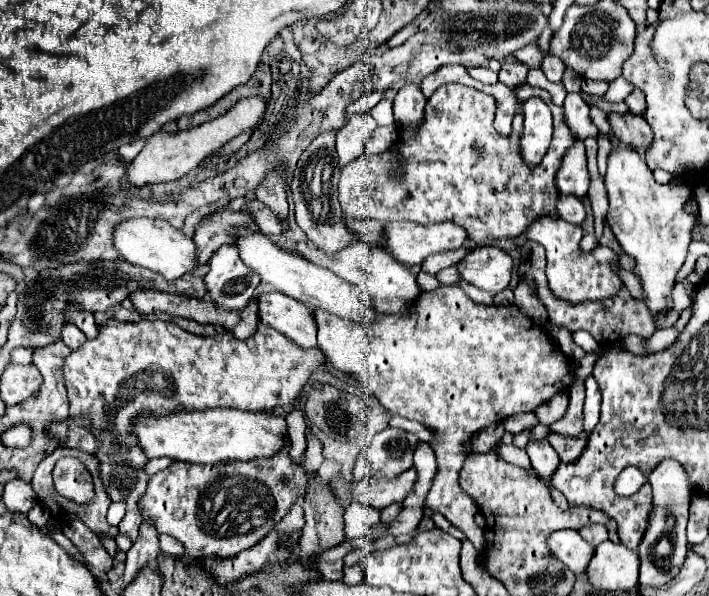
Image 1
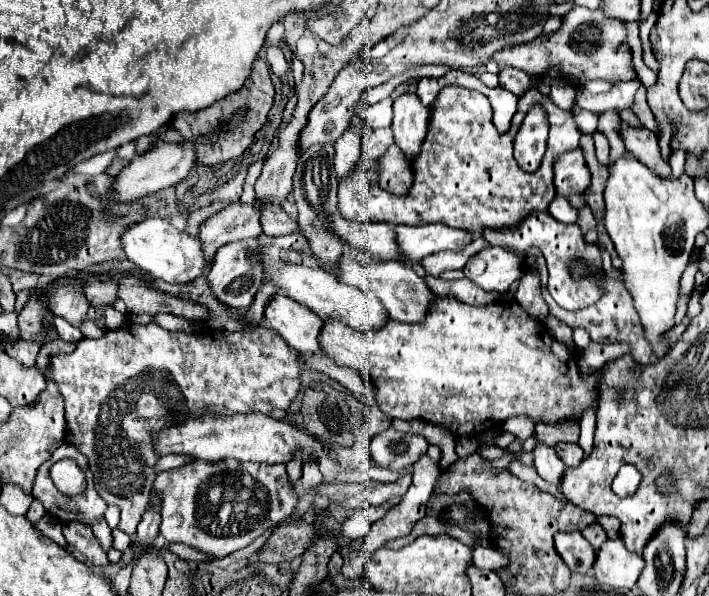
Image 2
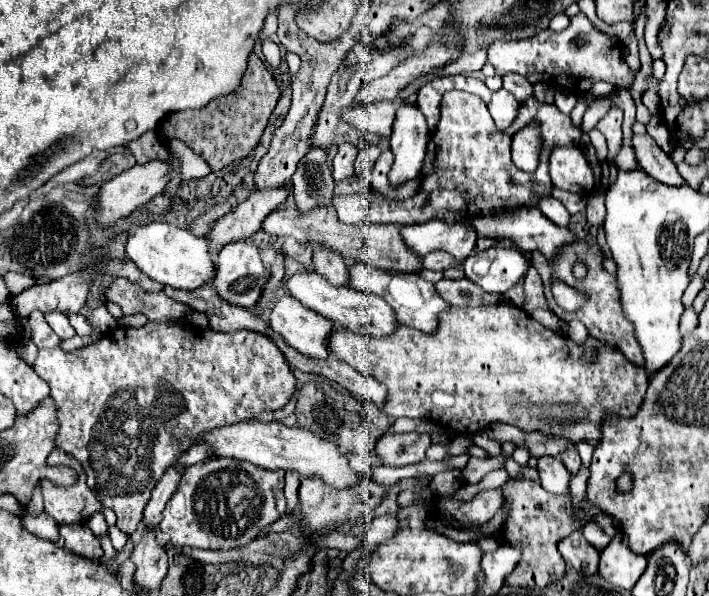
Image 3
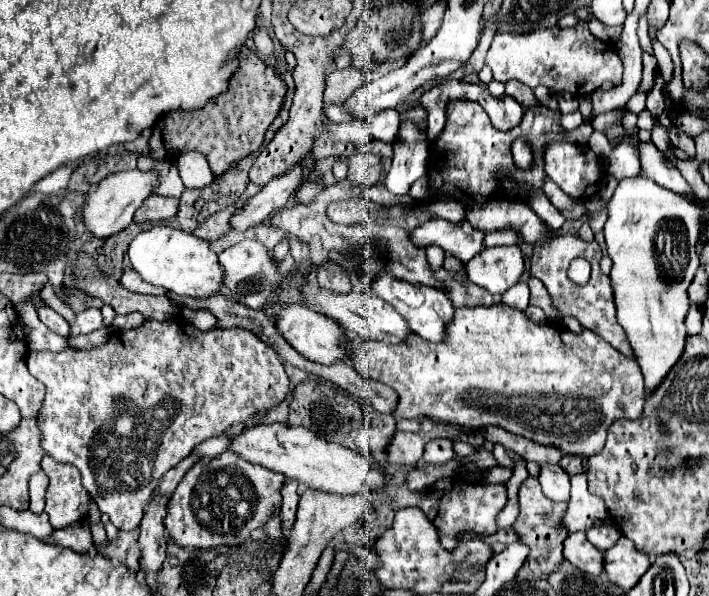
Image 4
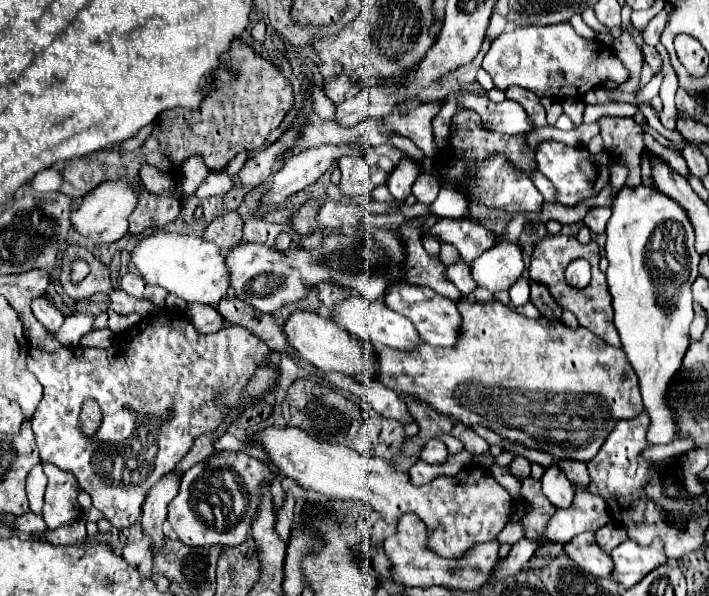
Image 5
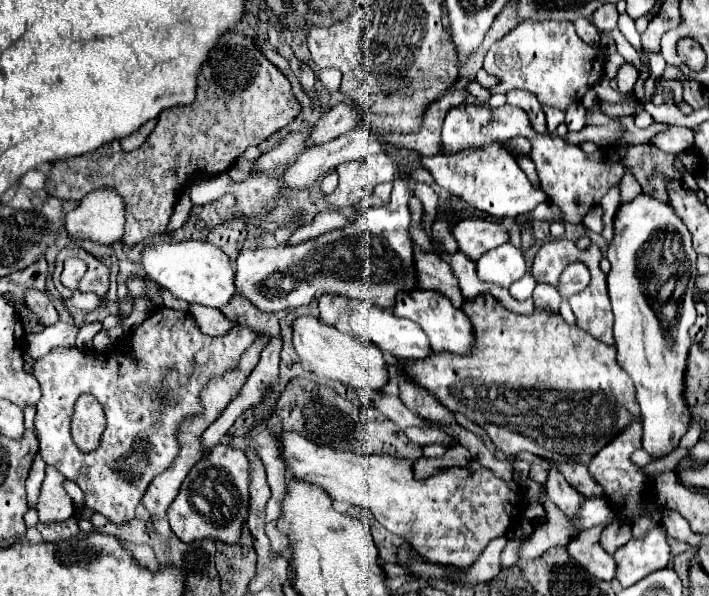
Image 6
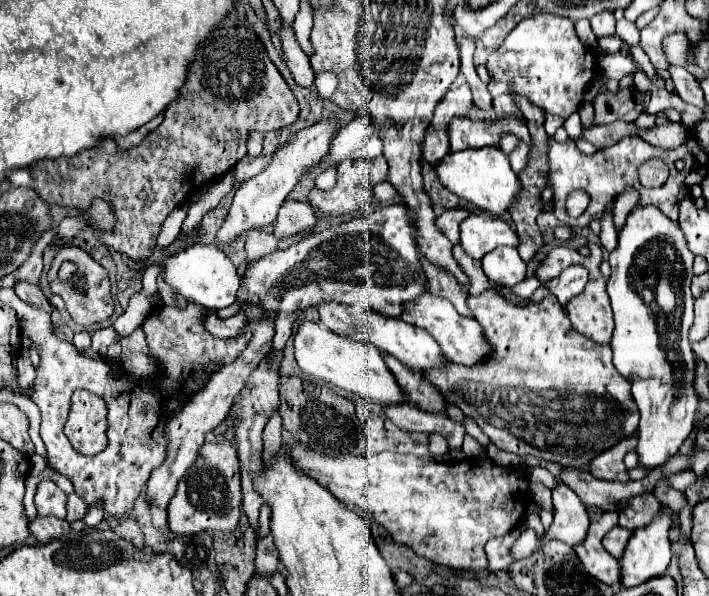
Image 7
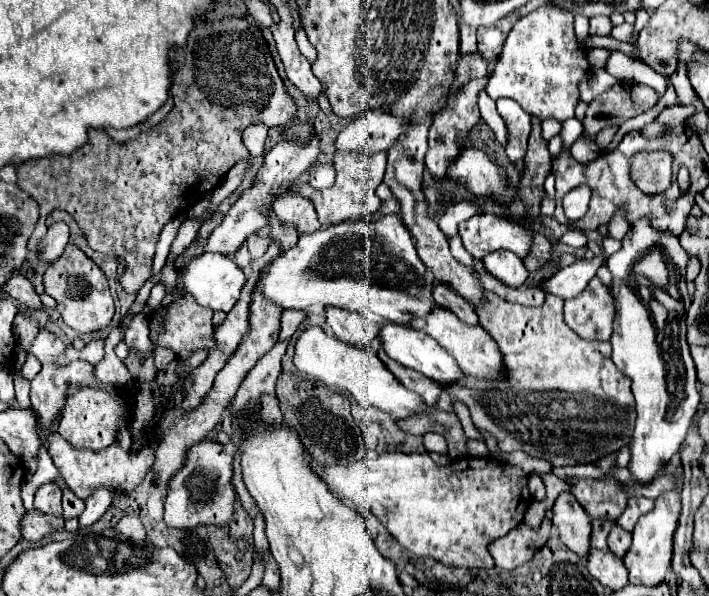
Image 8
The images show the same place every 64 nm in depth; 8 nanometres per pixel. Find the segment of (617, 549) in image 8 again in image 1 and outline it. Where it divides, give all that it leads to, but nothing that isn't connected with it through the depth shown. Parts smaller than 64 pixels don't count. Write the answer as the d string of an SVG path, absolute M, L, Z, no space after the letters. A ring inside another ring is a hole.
M588 524L588 526L582 526L580 530L580 536L590 544L590 546L598 546L600 542L604 542L604 540L608 540L608 530L606 530L606 526L602 526L602 524Z

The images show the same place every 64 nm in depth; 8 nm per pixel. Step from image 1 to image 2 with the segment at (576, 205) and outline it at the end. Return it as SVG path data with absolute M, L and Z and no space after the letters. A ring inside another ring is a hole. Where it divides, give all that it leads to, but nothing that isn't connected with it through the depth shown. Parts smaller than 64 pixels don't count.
M556 196L556 200L550 204L548 212L550 212L556 220L560 220L560 222L564 222L564 224L570 224L570 222L576 222L576 220L578 220L578 210L576 210L566 198L562 198L562 196Z

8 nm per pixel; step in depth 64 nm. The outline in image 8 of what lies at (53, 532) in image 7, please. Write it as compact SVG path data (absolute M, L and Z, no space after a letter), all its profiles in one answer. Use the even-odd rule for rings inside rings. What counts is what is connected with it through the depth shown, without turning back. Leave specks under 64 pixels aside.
M32 510L32 512L26 512L22 528L24 528L24 540L38 542L50 532L62 532L64 518L56 518L56 516L48 516L38 510Z

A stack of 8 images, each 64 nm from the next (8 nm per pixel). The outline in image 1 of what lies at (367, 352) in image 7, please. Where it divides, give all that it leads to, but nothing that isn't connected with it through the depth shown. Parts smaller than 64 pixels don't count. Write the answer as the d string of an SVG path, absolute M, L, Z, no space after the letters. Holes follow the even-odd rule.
M262 292L258 298L260 322L276 328L302 348L316 348L314 312L282 292Z

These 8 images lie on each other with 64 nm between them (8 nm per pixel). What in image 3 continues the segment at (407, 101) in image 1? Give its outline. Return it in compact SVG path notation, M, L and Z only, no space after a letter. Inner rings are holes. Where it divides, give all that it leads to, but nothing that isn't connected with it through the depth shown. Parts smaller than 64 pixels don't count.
M406 100L396 102L396 120L390 136L390 146L394 150L394 168L390 172L392 184L418 178L428 136L430 130L426 116L420 112L418 104L410 104Z

